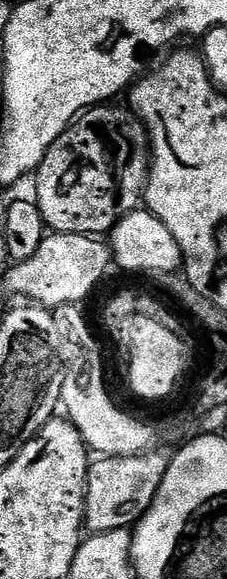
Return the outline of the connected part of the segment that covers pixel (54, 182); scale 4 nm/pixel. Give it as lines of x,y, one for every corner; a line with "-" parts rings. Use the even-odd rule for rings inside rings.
96,106
82,113
49,146
45,158
34,173
35,193
33,199
39,205
43,221
52,233
81,234
102,237
130,212
144,203
147,177
151,174
149,141
142,124
133,119
130,111
122,112
115,106

